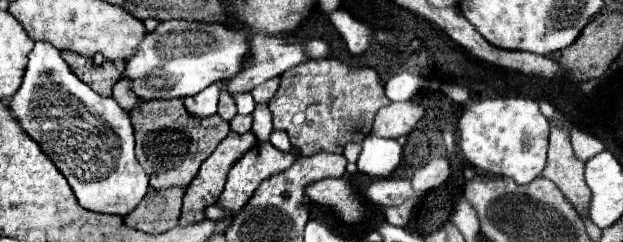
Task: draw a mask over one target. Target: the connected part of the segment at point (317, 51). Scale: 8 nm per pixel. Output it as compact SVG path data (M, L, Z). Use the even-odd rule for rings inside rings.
M310 39L310 41L306 41L306 55L308 55L308 59L316 59L316 61L318 59L330 59L332 49L322 39Z

